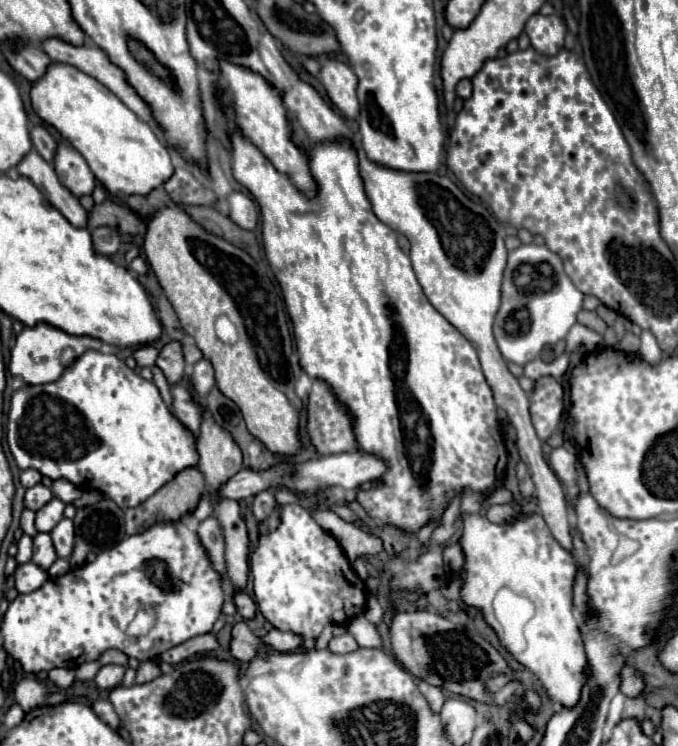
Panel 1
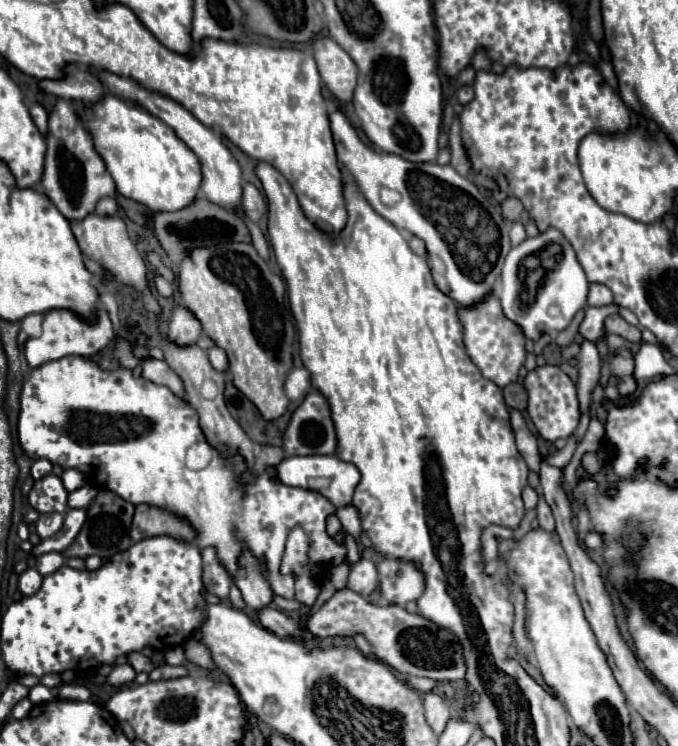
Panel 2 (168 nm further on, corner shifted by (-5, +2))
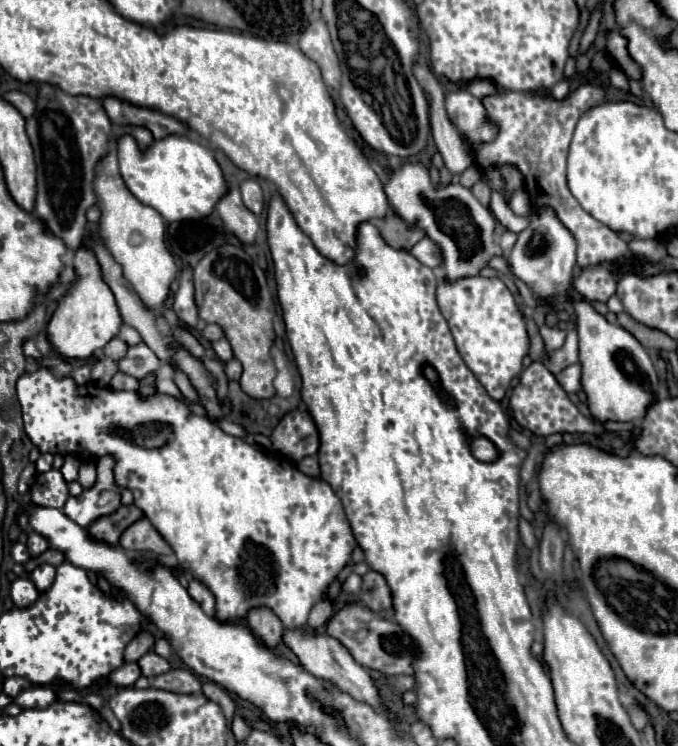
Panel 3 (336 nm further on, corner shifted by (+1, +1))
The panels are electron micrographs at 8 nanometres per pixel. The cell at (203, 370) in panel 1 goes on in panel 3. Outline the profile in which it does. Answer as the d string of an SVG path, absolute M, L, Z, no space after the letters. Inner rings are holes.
M220 339L220 341L212 343L212 349L214 349L216 357L218 357L222 363L226 363L226 361L232 359L232 351L230 351L230 345L226 343L226 339Z

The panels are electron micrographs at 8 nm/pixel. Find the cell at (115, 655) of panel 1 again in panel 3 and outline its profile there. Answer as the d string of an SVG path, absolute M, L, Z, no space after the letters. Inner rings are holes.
M146 653L138 659L138 665L142 669L142 675L146 677L154 677L154 675L160 675L160 673L166 673L170 669L170 663L162 657L158 657L156 653Z

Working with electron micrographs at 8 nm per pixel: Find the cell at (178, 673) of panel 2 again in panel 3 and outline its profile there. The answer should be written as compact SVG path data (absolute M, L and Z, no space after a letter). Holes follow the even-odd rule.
M170 669L168 673L156 675L150 683L156 689L178 691L178 693L200 693L198 677L188 669Z

